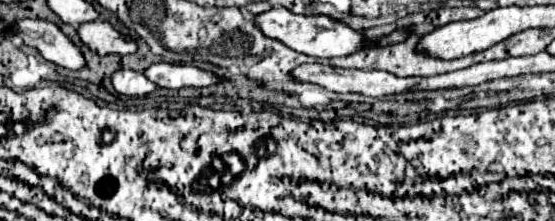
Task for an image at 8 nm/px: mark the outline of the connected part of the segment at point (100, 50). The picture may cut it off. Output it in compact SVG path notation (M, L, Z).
M85 22L77 28L77 34L81 38L81 42L97 52L99 56L107 56L107 54L131 54L137 50L137 44L129 38L125 38L123 34L119 34L109 22Z

